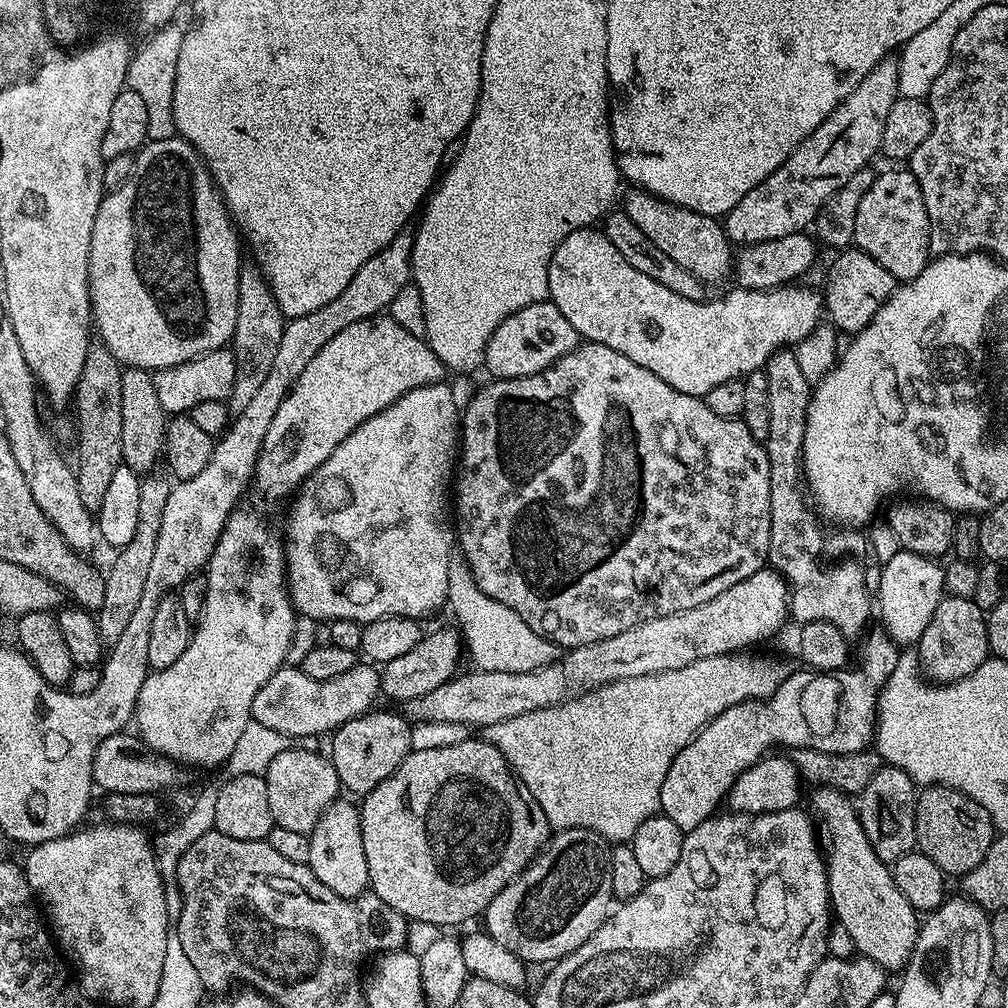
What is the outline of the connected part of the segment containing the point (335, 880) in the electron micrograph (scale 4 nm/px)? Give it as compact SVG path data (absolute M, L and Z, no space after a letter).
M337 798L320 816L320 820L308 833L310 842L310 862L308 867L322 882L322 886L330 886L334 894L347 900L354 900L365 895L368 883L368 867L366 866L366 850L362 850L362 826L360 825L359 807L345 798Z

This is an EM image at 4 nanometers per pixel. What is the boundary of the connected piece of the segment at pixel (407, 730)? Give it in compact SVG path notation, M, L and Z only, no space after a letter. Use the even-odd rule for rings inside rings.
M369 710L364 715L346 722L331 733L332 752L330 759L340 779L341 789L357 792L360 798L368 795L374 786L386 782L402 766L402 762L413 751L411 732L413 725L407 723L396 712Z

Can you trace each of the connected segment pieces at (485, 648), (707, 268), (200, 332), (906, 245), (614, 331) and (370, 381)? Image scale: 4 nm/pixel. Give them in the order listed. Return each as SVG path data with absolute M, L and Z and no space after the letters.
M459 554L453 555L450 562L447 607L452 608L456 615L455 623L466 645L467 655L496 656L492 660L492 672L529 672L557 659L557 645L530 630L530 626L526 626L526 622L522 622L520 615L510 610L510 606L502 606L502 602L494 602L494 598L478 590L468 563Z
M634 188L630 191L632 192L625 198L624 204L622 200L622 210L658 250L665 251L678 266L685 267L705 284L712 285L727 276L729 279L734 266L734 250L717 217L666 203L644 189Z
M183 138L145 143L136 156L136 170L132 179L122 186L111 189L100 201L98 214L94 218L94 230L90 234L88 293L99 343L105 344L110 354L114 354L114 358L120 361L121 365L149 370L178 366L182 362L190 362L195 356L200 356L204 352L225 347L232 339L238 318L238 278L242 267L240 244L242 248L241 237L231 216L228 215L228 207L224 204L220 189L213 182L204 160L197 154L195 148Z
M892 166L889 172L876 175L858 206L858 218L854 218L854 244L874 258L878 266L886 266L898 282L922 274L930 259L930 218L926 214L926 202L922 202L922 190L918 190L918 182L907 167Z
M592 226L574 230L574 234L562 238L548 267L550 303L562 310L566 322L574 326L581 338L593 344L610 346L610 350L626 354L630 362L646 366L650 374L658 374L658 378L674 386L674 390L701 398L721 382L738 380L761 371L781 347L780 340L788 343L785 345L795 346L818 327L822 320L821 293L796 287L800 286L769 288L767 292L759 292L732 286L725 296L717 300L682 298L682 294L674 294L674 290L654 282L654 278L646 278L642 270L634 270L634 266L618 254L610 238Z
M381 314L368 320L359 320L346 330L341 330L310 358L306 370L298 374L288 397L278 406L278 414L274 414L274 422L270 422L270 430L266 430L266 438L262 442L260 457L256 463L254 488L272 500L280 500L283 496L291 497L300 485L334 454L334 450L345 440L366 418L386 410L402 394L427 384L438 384L445 379L444 363L430 350L427 340L410 334L410 330L402 330L391 315Z

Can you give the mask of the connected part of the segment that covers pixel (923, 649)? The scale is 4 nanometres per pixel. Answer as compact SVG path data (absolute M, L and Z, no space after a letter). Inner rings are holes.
M945 595L938 610L928 618L924 633L918 641L918 664L923 675L937 684L953 684L963 676L974 674L984 660L989 659L986 638L985 609L976 605L973 599Z

